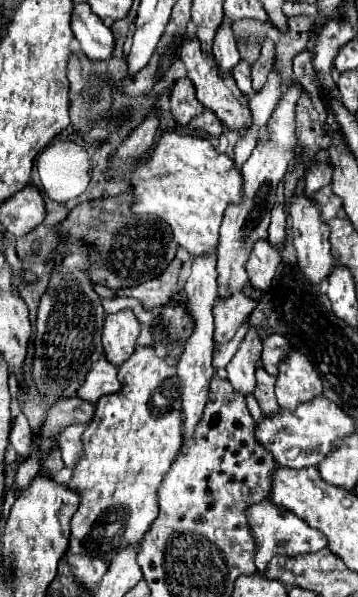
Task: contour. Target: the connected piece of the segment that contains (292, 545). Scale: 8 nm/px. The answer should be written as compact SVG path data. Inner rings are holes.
M268 500L252 504L246 510L246 518L248 518L250 532L254 534L254 540L256 540L256 568L258 568L258 572L260 572L260 564L268 564L268 560L276 554L298 556L298 554L318 552L328 546L328 540L326 540L326 536L322 536L322 532L310 528L306 522L300 522L300 518L294 516L290 510L274 506Z

